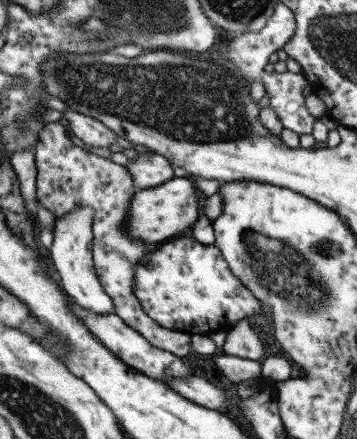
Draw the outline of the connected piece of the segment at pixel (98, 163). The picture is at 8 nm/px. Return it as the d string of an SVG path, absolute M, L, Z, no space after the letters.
M59 122L46 124L39 132L38 142L35 144L35 163L35 196L44 208L53 212L55 220L79 206L88 205L94 209L93 265L104 292L112 299L113 312L127 326L138 331L152 346L179 357L186 356L191 350L191 335L158 326L148 313L144 312L133 293L136 263L151 251L154 245L134 240L124 233L123 224L127 221L127 210L132 195L137 191L128 169L74 145L66 135L65 127Z

